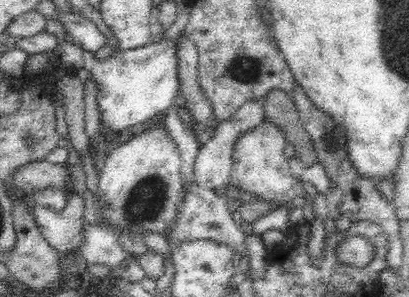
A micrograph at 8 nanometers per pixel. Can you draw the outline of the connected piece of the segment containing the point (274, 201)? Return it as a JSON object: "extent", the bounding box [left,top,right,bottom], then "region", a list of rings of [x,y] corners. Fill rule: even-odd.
{"extent":[231,119,306,210],"region":[[[266,119],[261,125],[239,135],[233,145],[231,184],[235,185],[237,190],[256,195],[274,210],[289,206],[297,197],[306,196],[302,182],[290,175],[289,160],[284,156],[286,144],[284,131]]]}

